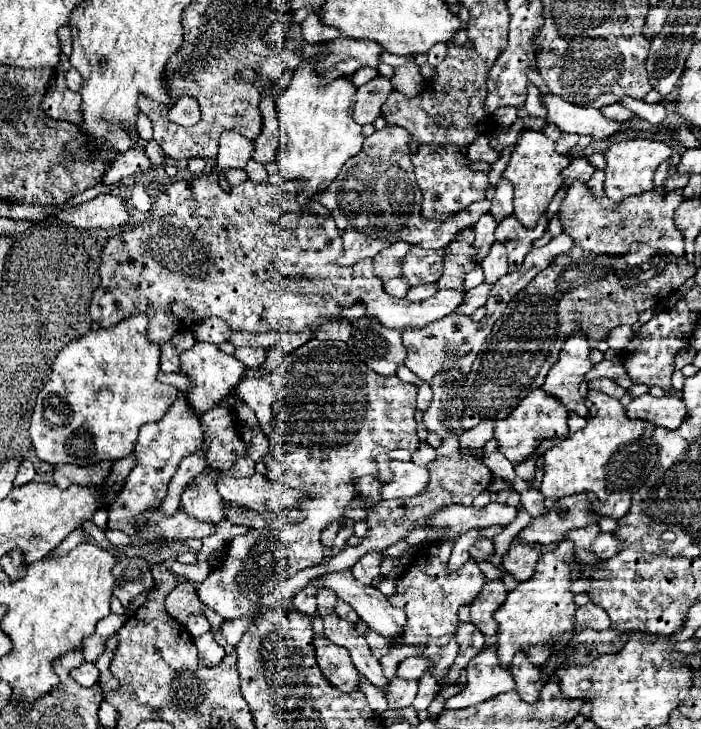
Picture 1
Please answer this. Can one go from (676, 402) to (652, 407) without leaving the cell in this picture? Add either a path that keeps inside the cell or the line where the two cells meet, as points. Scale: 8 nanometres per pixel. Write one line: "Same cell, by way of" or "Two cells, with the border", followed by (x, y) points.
Same cell, by way of (664, 404)

